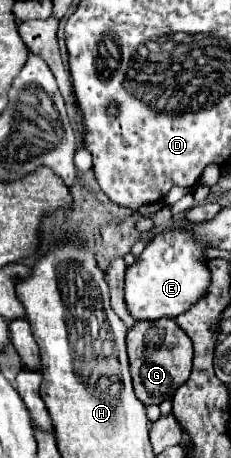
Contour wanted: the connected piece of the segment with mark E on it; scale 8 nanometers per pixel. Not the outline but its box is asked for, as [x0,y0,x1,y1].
[124,230,210,322]

